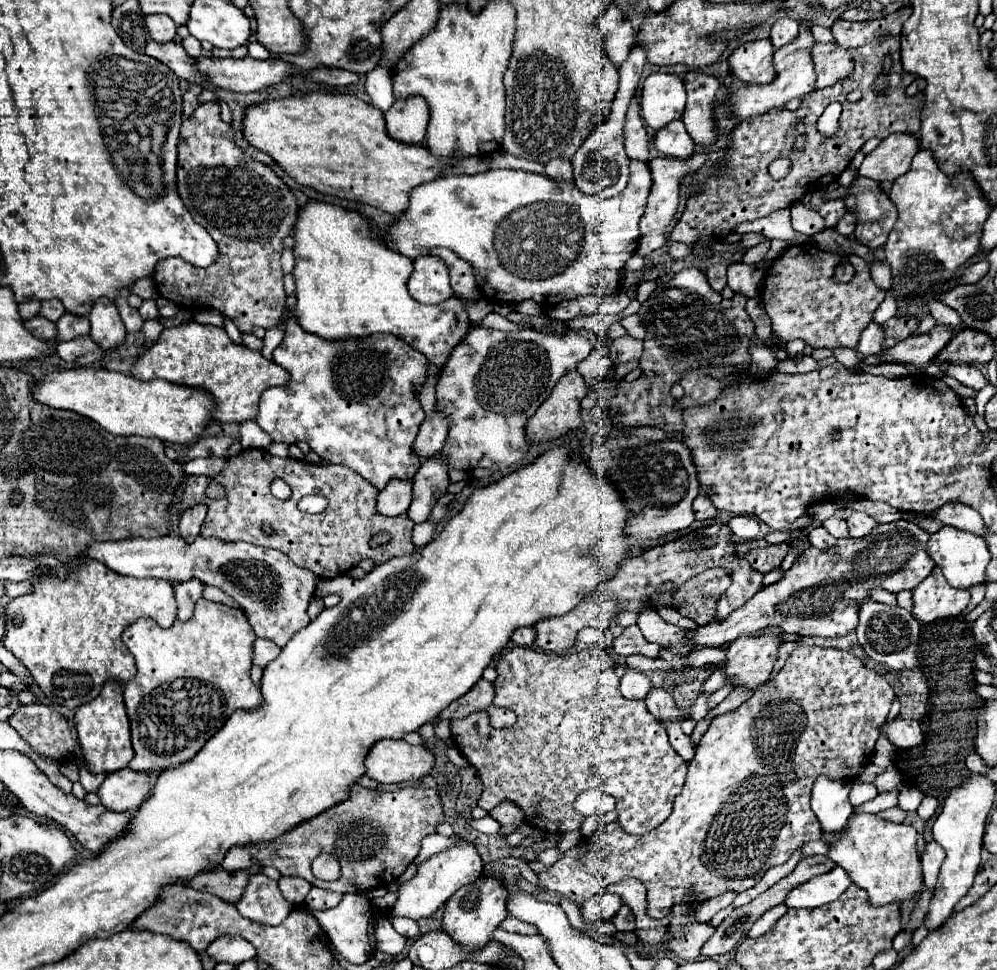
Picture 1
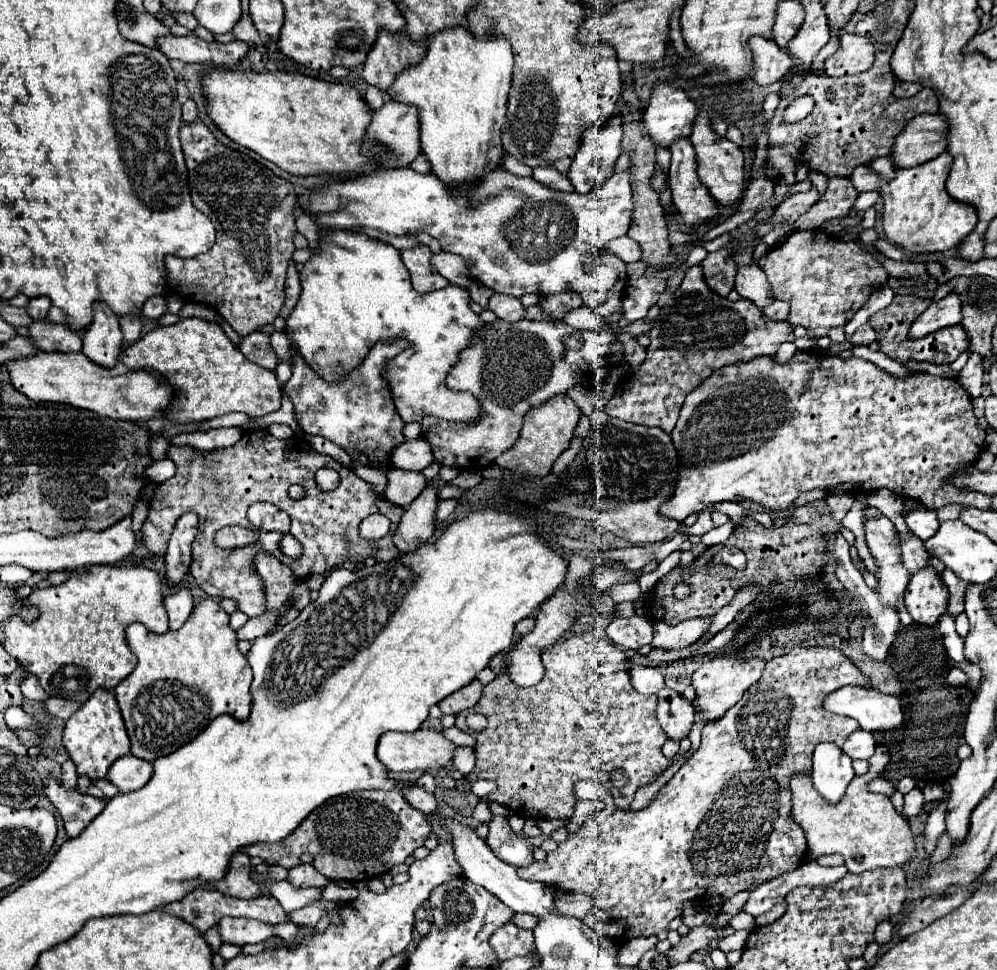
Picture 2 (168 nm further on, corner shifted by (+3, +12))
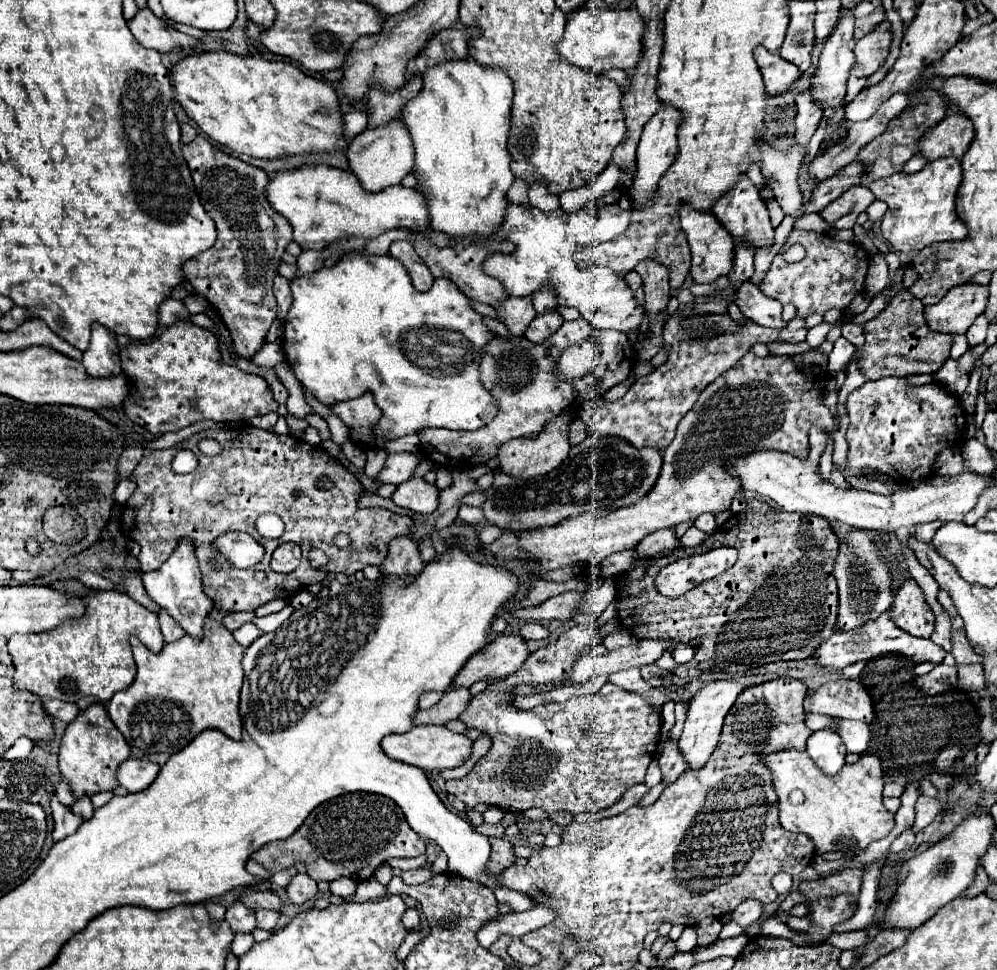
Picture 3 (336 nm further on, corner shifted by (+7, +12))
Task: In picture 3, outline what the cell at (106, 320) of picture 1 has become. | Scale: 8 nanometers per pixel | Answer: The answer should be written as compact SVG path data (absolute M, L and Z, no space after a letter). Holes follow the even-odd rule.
M92 325L92 339L88 351L84 351L82 365L90 377L112 377L120 375L120 357L118 357L118 343L116 335L112 335L102 325Z

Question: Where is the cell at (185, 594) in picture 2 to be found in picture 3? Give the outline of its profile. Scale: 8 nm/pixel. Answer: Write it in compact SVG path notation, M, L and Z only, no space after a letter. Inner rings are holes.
M164 609L158 615L160 615L160 627L162 627L162 635L164 635L166 643L172 643L172 641L184 637L184 629L178 625L176 619L172 619Z

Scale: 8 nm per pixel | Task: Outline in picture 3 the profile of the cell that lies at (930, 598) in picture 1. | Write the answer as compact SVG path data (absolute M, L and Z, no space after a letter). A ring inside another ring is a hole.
M914 579L904 581L898 589L890 617L900 629L914 637L930 637L934 631L934 613L926 605L922 589Z

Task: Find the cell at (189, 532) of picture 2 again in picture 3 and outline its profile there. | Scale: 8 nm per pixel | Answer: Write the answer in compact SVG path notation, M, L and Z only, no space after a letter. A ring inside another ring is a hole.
M184 539L176 551L168 557L168 561L156 569L142 574L142 583L146 587L146 593L162 607L166 609L186 631L186 635L194 635L194 639L202 639L202 629L204 629L204 619L212 615L214 603L204 595L202 579L200 579L200 567L198 559L194 555L194 545Z

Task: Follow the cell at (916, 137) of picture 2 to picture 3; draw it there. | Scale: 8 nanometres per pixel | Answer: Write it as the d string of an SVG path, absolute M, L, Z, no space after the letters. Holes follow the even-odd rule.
M950 113L944 121L940 121L932 131L920 139L920 153L928 161L936 161L940 157L956 157L962 159L964 151L972 145L974 127L972 121L964 113Z

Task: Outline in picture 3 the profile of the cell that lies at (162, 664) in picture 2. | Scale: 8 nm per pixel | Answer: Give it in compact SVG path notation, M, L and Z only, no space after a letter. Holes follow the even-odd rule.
M208 619L204 625L204 639L198 641L198 639L192 639L190 635L184 635L182 639L164 645L160 653L148 651L136 637L130 639L130 645L138 667L136 679L130 685L130 689L116 693L108 701L106 711L112 723L128 741L132 749L132 757L148 759L152 763L164 765L170 755L184 749L198 733L206 729L218 729L234 741L242 739L242 719L238 713L238 699L240 699L240 687L244 681L244 671L240 663L244 655L244 647L240 647L234 641L232 633L222 623Z

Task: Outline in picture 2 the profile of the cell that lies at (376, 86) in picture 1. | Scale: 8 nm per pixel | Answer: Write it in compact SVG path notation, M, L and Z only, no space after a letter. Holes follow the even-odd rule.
M368 87L368 91L366 91L364 99L368 101L370 109L372 109L372 111L376 111L376 109L380 109L380 107L382 107L382 103L384 103L384 91L376 91L376 87Z

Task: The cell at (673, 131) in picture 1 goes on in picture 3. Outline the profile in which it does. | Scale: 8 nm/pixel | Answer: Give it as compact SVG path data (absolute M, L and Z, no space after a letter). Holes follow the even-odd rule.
M680 207L680 223L688 237L692 249L692 281L694 283L712 283L712 279L720 279L720 275L728 275L734 265L734 241L724 231L724 227L716 221L712 213L698 213L692 207Z

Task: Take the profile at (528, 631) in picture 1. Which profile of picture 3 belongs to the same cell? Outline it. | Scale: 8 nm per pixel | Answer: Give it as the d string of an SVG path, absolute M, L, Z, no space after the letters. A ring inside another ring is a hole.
M530 621L530 623L524 623L524 625L522 625L520 635L522 635L524 639L546 639L546 637L548 637L548 629L542 627L540 623Z

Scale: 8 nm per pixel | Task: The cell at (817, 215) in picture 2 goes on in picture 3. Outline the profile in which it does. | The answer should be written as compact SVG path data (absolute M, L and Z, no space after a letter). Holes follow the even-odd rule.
M852 187L840 199L830 203L820 215L836 229L852 229L858 215L866 211L874 199L876 197L868 187Z

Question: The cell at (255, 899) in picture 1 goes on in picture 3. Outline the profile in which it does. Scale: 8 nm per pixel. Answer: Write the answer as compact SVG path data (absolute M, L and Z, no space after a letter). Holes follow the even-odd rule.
M292 867L292 869L286 869L286 871L278 871L276 875L272 875L272 883L276 885L276 887L280 887L280 889L286 889L288 887L288 883L290 883L290 879L294 877L298 871Z

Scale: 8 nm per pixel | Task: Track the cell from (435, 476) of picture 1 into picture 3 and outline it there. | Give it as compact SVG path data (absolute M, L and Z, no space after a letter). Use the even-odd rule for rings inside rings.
M410 535L406 537L396 537L392 539L388 547L388 555L384 563L380 565L380 575L382 577L400 577L400 579L416 579L422 571L422 561L420 561L420 551L418 545Z

